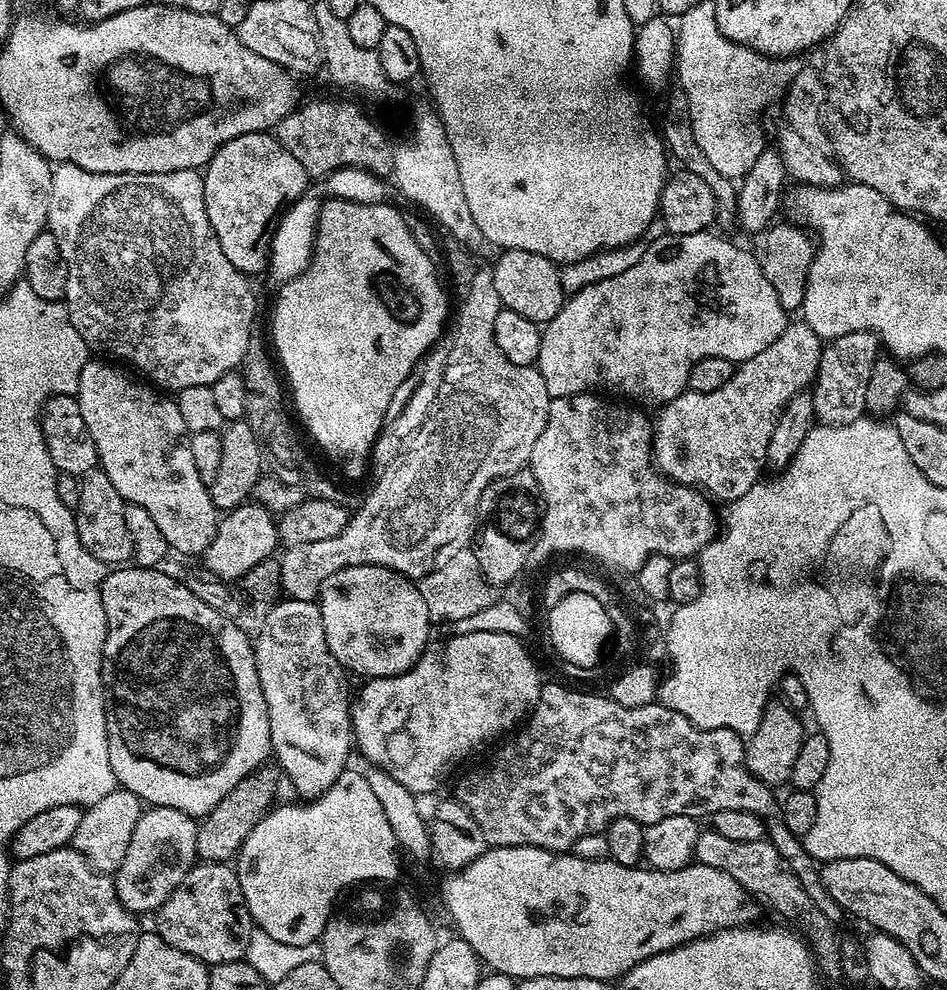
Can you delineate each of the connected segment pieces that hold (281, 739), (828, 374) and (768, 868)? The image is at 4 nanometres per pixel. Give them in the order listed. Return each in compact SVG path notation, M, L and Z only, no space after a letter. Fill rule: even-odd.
M281 599L273 603L264 621L260 624L260 633L254 636L256 650L256 669L266 698L270 714L270 742L275 763L281 773L296 787L296 792L304 798L315 798L324 793L334 781L349 767L348 755L354 752L352 718L350 715L350 692L344 685L345 669L330 654L326 646L326 630L322 626L320 605L316 600Z
M872 332L842 334L825 347L824 359L816 372L811 389L817 421L821 425L842 426L861 419L866 412L866 386L877 360L881 359L882 345Z
M706 828L700 833L695 844L695 852L695 859L699 863L714 866L714 870L722 870L730 874L730 878L737 880L750 894L755 894L757 897L765 896L782 915L797 916L808 930L807 939L814 949L819 967L839 969L837 929L828 921L826 914L822 914L822 910L818 910L814 902L810 902L806 890L802 890L802 882L798 882L792 869L785 864L778 850L774 850L774 846L767 838L754 842L734 842L731 838L722 838L722 834Z

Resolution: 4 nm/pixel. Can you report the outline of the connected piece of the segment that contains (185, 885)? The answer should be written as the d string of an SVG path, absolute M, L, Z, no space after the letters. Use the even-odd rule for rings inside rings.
M197 862L186 874L186 878L166 898L166 902L155 913L154 930L174 950L182 950L206 965L234 962L245 959L252 947L254 925L252 915L246 906L246 898L242 894L242 886L236 877L235 867L228 862Z

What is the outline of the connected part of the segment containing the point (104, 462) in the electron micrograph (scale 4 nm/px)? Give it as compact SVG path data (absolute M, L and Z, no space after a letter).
M100 358L89 359L85 364L74 395L82 410L82 422L86 422L90 438L94 438L99 471L104 472L106 478L110 478L114 490L122 494L125 504L142 506L142 510L150 513L150 518L154 518L158 530L166 534L166 542L173 553L181 552L184 556L199 557L214 538L218 510L212 501L209 485L204 484L202 478L198 478L194 457L190 455L189 430L186 422L182 422L182 414L178 411L175 399L171 395L161 394L147 383L144 385L131 380L123 372L123 367L96 359Z

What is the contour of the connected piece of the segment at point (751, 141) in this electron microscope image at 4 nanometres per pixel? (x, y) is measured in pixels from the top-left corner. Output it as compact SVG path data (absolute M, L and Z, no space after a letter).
M701 2L698 6L694 6L689 12L684 13L678 20L678 35L676 38L676 56L678 57L678 68L680 64L680 84L684 98L688 102L688 120L692 125L692 136L696 140L696 151L702 157L703 163L707 166L714 166L726 178L739 181L750 170L750 166L754 166L754 162L758 162L758 154L763 152L766 147L764 141L764 132L760 129L760 115L767 110L772 104L772 96L776 98L783 97L787 92L790 82L796 77L801 70L801 65L792 58L773 58L763 56L762 53L756 52L752 48L747 48L741 44L736 44L730 38L723 36L718 30L718 22L716 21L716 5L712 2Z

